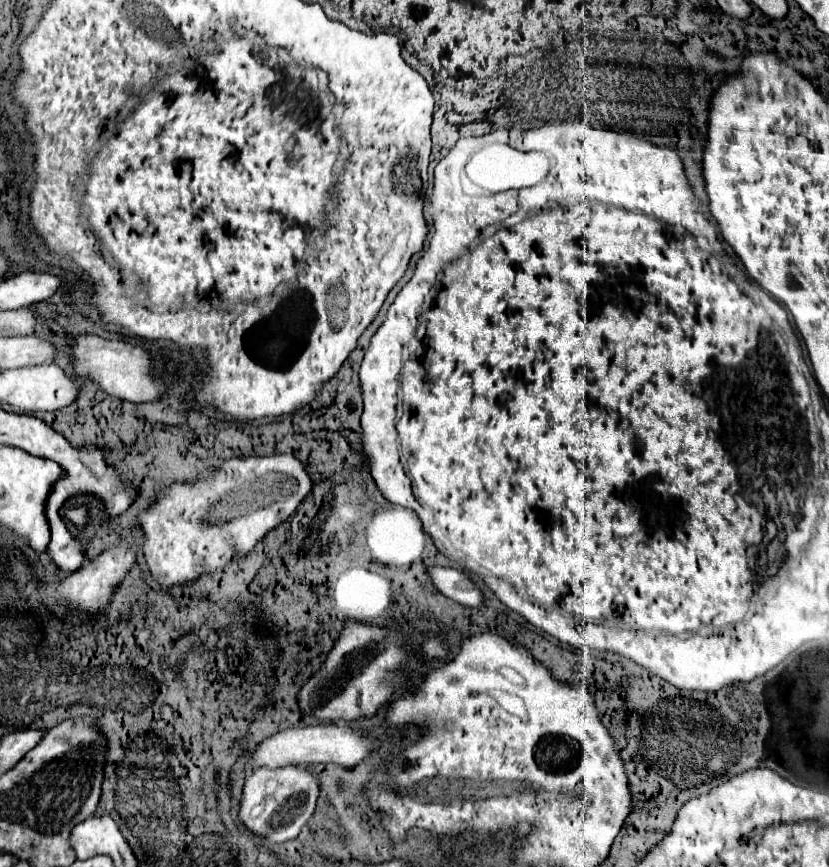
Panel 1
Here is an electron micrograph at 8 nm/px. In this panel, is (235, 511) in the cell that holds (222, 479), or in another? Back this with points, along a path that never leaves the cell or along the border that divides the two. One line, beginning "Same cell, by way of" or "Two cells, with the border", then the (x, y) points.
Same cell, by way of (224, 496)

